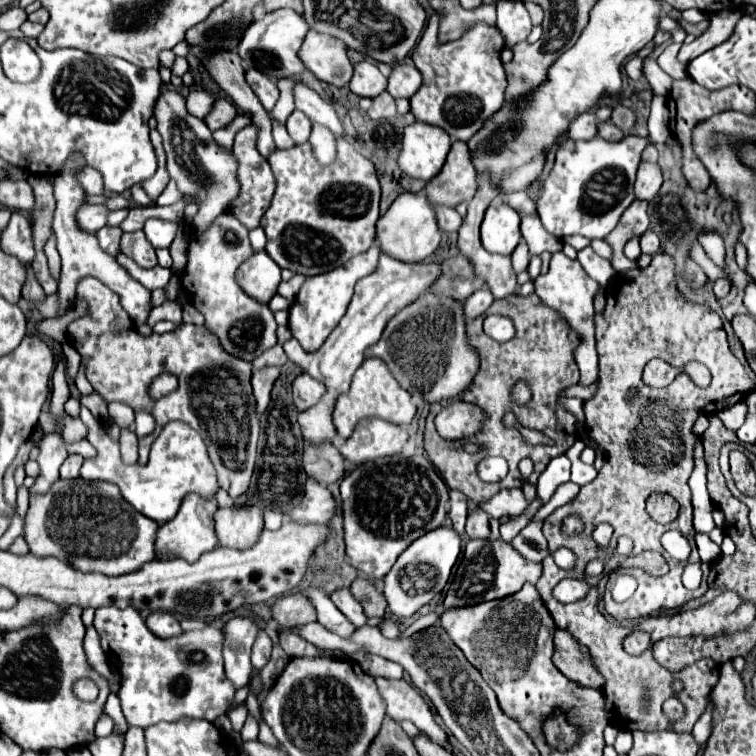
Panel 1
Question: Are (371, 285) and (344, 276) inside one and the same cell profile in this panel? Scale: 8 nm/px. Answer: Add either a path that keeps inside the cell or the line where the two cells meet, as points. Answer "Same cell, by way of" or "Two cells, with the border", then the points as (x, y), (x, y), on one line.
Two cells, with the border (334, 330), (338, 327), (340, 320), (344, 317), (350, 305), (358, 280), (374, 272), (377, 268), (381, 252)

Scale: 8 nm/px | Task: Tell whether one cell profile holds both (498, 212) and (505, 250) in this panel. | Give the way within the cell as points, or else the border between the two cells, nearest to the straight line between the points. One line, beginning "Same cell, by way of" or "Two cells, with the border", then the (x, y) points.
Same cell, by way of (495, 231)

